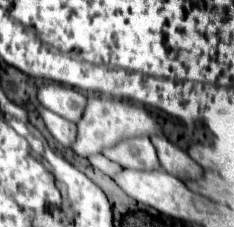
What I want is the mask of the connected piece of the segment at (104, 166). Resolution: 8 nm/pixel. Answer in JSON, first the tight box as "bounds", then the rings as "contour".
{"bounds":[88,156,120,176],"contour":[[[88,156],[88,162],[94,166],[94,168],[98,168],[100,172],[104,172],[104,174],[108,174],[108,176],[114,176],[118,170],[120,170],[120,166],[116,164],[116,162],[112,162],[112,160],[108,160],[106,156]]]}

